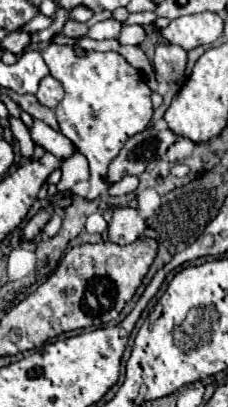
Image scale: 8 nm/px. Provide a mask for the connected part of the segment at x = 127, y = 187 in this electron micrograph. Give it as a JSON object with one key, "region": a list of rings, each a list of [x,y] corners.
{"region":[[[128,175],[128,177],[120,179],[118,183],[114,183],[114,185],[108,189],[108,193],[110,193],[110,195],[128,195],[128,193],[132,193],[136,187],[138,187],[138,177]]]}

